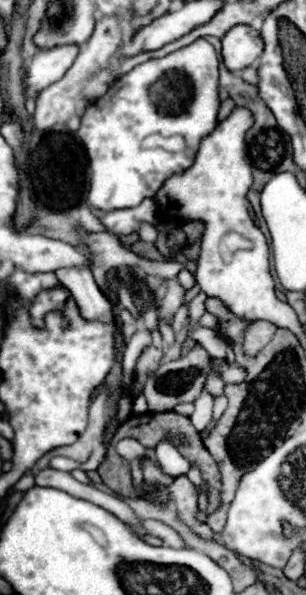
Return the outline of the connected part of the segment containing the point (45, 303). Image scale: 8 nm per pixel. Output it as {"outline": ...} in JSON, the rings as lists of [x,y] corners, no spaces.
{"outline":[[[54,288],[54,290],[42,292],[42,294],[36,298],[36,302],[32,304],[32,322],[34,322],[36,326],[42,326],[44,314],[50,312],[50,310],[62,310],[62,306],[64,306],[64,302],[68,300],[68,296],[70,296],[70,292],[64,290],[64,288],[62,288],[62,290]]]}

